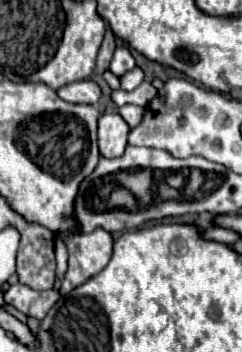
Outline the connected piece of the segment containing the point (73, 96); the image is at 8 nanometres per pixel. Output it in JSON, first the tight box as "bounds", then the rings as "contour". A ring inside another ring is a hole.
{"bounds":[57,79,101,105],"contour":[[[83,79],[83,81],[75,81],[69,83],[65,87],[61,87],[57,91],[57,95],[69,103],[89,103],[95,105],[101,99],[101,87],[91,81],[91,79]]]}

